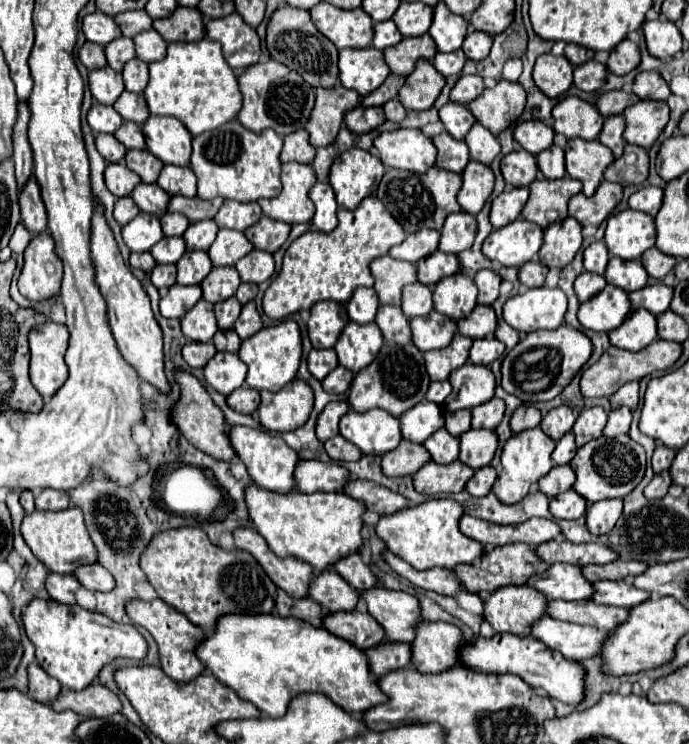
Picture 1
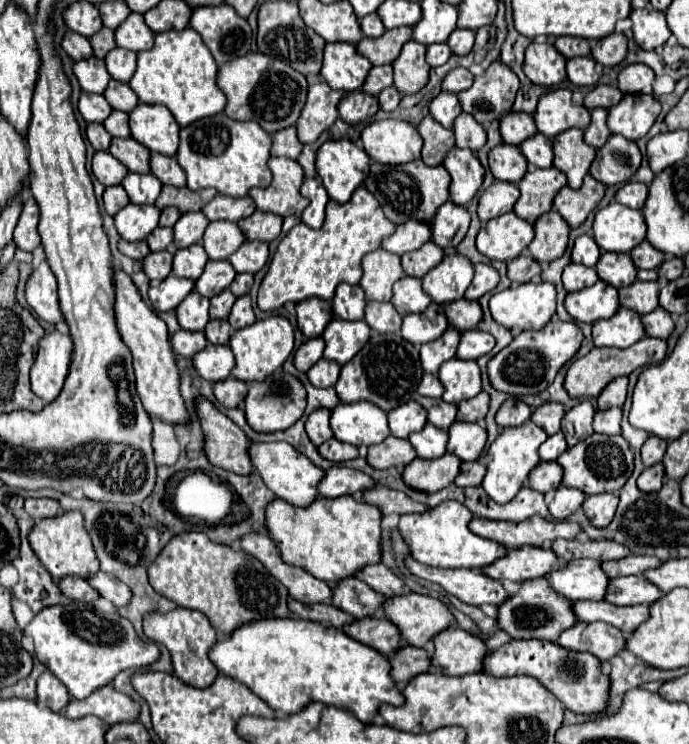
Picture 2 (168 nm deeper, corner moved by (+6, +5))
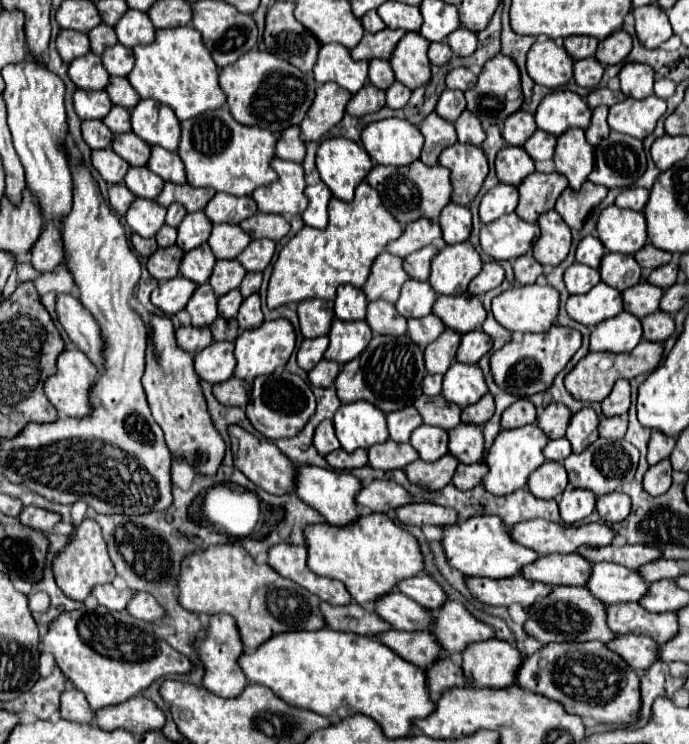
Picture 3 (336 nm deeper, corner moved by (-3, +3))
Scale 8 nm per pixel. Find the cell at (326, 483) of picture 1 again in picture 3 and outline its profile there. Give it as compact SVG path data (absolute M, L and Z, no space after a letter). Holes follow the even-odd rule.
M375 480L365 488L361 488L361 492L357 494L357 504L361 514L369 512L389 514L411 502L415 502L413 496L393 480Z

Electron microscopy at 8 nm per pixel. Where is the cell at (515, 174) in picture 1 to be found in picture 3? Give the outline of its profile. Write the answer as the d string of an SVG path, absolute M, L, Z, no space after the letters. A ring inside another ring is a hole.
M505 146L497 152L495 170L497 170L499 182L519 186L523 178L527 178L531 172L535 172L535 166L533 166L531 156L527 156L527 152L523 148Z

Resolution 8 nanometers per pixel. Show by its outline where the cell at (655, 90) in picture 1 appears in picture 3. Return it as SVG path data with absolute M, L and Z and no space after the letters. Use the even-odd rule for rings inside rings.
M627 62L627 64L623 64L623 68L619 72L619 82L621 82L621 92L625 96L647 98L653 94L655 72L647 64Z

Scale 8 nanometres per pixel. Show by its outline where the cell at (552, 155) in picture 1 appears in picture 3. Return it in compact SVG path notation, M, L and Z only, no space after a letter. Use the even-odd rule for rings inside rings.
M535 130L533 136L523 144L523 148L527 150L527 154L533 160L551 160L553 152L555 152L555 144L557 144L555 136L547 134L543 130Z

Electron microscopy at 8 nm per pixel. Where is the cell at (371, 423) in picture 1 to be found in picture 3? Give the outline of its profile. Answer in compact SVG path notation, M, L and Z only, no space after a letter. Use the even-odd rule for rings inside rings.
M365 400L341 404L341 408L335 412L333 428L341 448L347 452L371 448L373 444L381 444L389 438L385 414Z

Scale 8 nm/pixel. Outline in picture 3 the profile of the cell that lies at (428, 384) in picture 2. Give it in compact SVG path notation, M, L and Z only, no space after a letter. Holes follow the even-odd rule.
M427 374L423 378L423 394L427 394L427 396L441 394L441 378L443 376L439 376L439 374Z

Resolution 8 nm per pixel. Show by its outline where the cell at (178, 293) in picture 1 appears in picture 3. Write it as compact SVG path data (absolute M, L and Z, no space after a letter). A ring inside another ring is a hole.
M175 276L171 280L161 282L153 294L151 294L151 302L155 308L159 308L165 314L177 314L179 310L185 308L185 304L189 302L191 294L195 292L197 284L183 278L183 276Z

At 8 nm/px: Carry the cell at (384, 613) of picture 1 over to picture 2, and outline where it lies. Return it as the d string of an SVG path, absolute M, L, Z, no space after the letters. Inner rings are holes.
M414 592L386 598L382 612L398 628L402 642L418 648L444 628L456 626L450 610L440 600Z

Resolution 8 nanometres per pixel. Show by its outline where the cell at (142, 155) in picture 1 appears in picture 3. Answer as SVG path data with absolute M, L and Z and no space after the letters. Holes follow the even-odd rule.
M133 132L115 134L111 148L131 166L147 166L147 160L151 154L151 146L147 142L143 142L139 136L135 136Z

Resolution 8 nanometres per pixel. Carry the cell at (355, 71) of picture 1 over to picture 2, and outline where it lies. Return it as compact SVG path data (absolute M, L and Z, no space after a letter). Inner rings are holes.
M334 42L324 48L324 64L320 74L332 88L354 92L364 84L370 68L370 60L364 58L354 44Z

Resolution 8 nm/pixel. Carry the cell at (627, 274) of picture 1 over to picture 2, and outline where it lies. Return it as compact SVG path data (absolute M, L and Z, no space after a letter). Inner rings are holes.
M604 252L596 264L596 272L600 280L608 282L610 286L624 288L630 286L636 280L638 268L634 266L630 254L614 254L614 252Z

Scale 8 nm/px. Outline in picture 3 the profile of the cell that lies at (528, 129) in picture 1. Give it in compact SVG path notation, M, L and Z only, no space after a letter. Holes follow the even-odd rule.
M519 110L505 120L505 124L501 128L501 136L509 146L523 146L527 142L527 138L531 136L531 132L535 132L535 130L537 130L537 126L535 126L533 114Z

